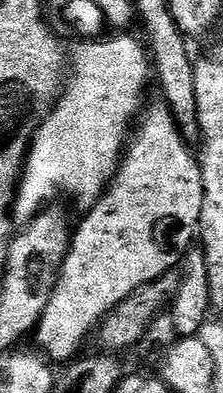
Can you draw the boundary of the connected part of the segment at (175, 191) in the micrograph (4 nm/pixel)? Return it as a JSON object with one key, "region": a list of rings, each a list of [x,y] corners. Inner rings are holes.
{"region":[[[157,101],[148,107],[149,104],[136,120],[131,142],[126,146],[105,194],[91,210],[84,212],[82,219],[85,220],[78,227],[76,224],[69,240],[69,252],[65,255],[61,272],[57,274],[57,283],[37,320],[36,346],[40,354],[54,364],[72,360],[78,354],[76,351],[84,345],[85,338],[94,334],[101,320],[109,316],[119,301],[131,297],[135,289],[174,270],[184,259],[186,251],[190,250],[192,243],[189,242],[192,239],[194,242],[198,234],[203,213],[203,177],[198,156],[181,136],[166,103]]]}

